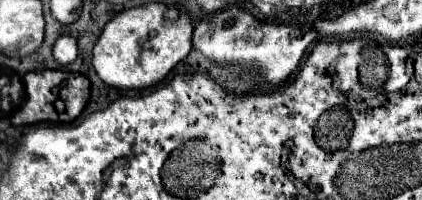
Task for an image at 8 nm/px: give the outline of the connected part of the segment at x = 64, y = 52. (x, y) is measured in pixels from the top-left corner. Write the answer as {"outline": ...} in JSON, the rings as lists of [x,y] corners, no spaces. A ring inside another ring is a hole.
{"outline":[[[63,35],[53,45],[53,57],[59,65],[69,65],[77,59],[77,41],[69,35]]]}

